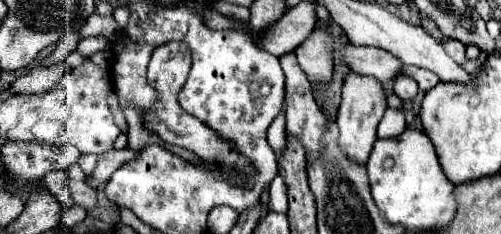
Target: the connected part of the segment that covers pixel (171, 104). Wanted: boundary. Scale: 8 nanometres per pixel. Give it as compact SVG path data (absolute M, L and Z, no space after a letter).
M173 41L173 43L161 45L161 47L157 47L157 51L153 51L153 57L151 57L151 63L149 63L149 69L147 69L147 83L157 91L157 101L145 113L143 127L149 133L157 135L165 145L179 145L179 147L185 147L185 149L193 151L201 159L209 159L209 161L221 163L225 167L237 167L243 173L255 173L253 163L249 163L249 159L241 157L233 149L231 143L221 139L213 129L203 125L199 119L193 119L189 113L185 113L179 107L177 93L181 91L189 71L191 71L191 55L189 55L189 49L185 47L185 43L175 43Z

